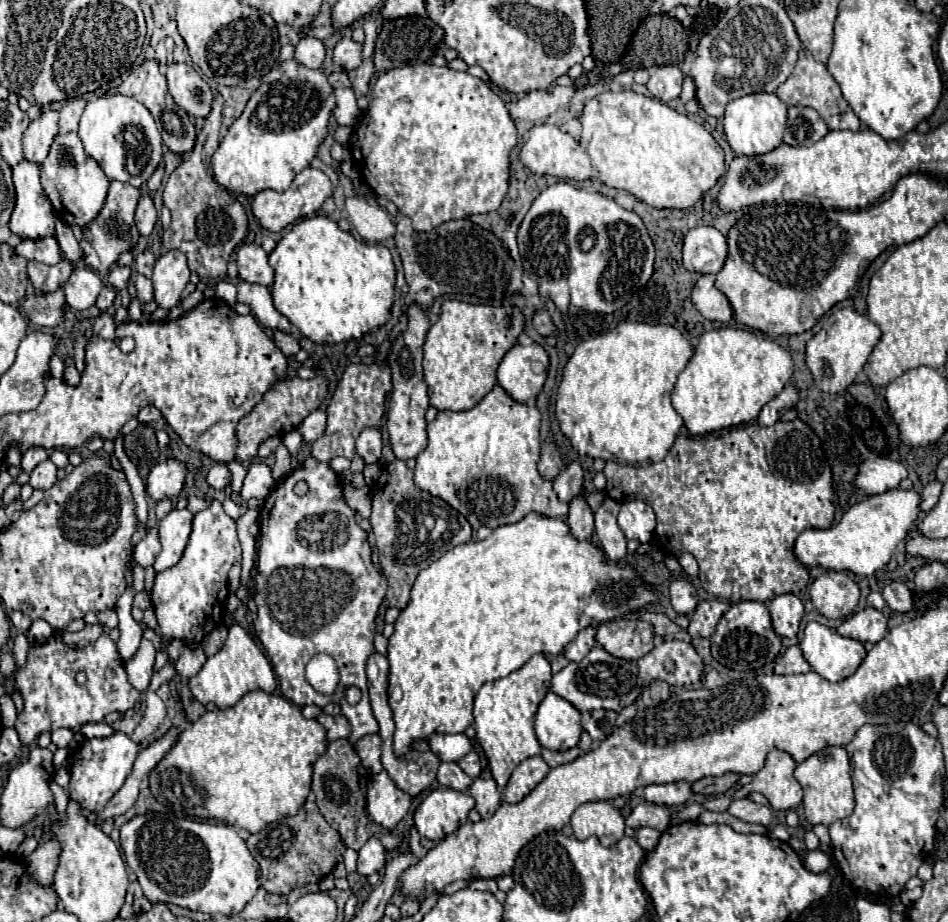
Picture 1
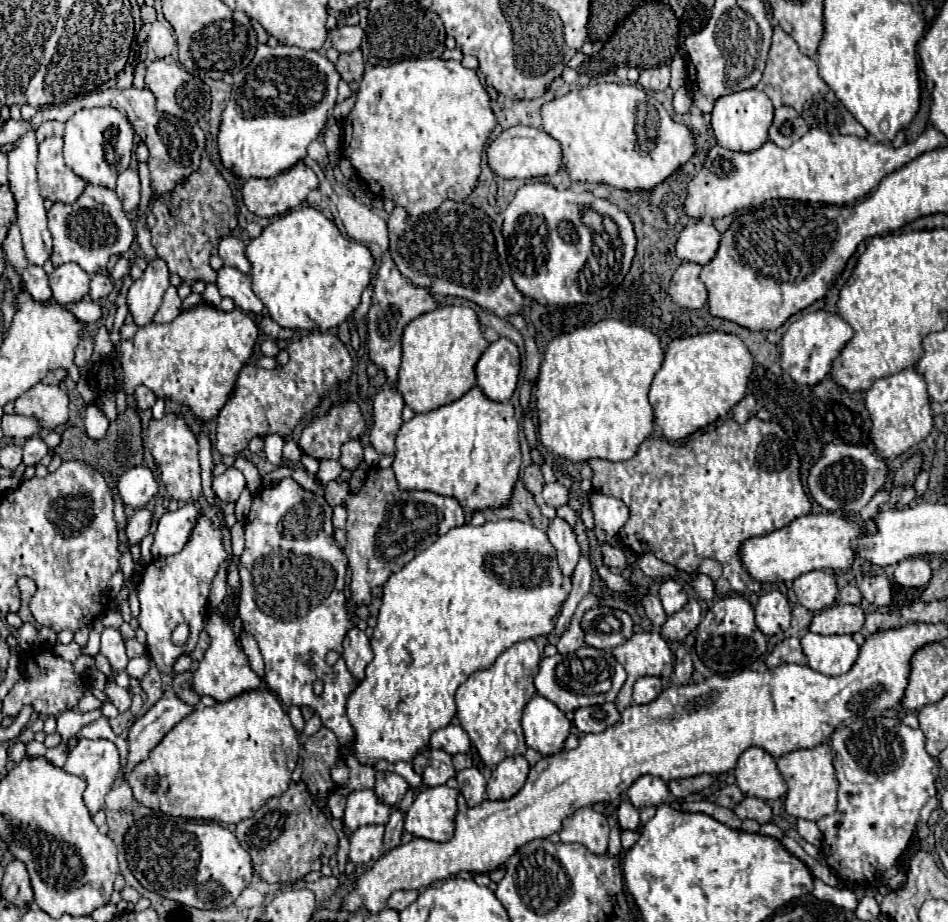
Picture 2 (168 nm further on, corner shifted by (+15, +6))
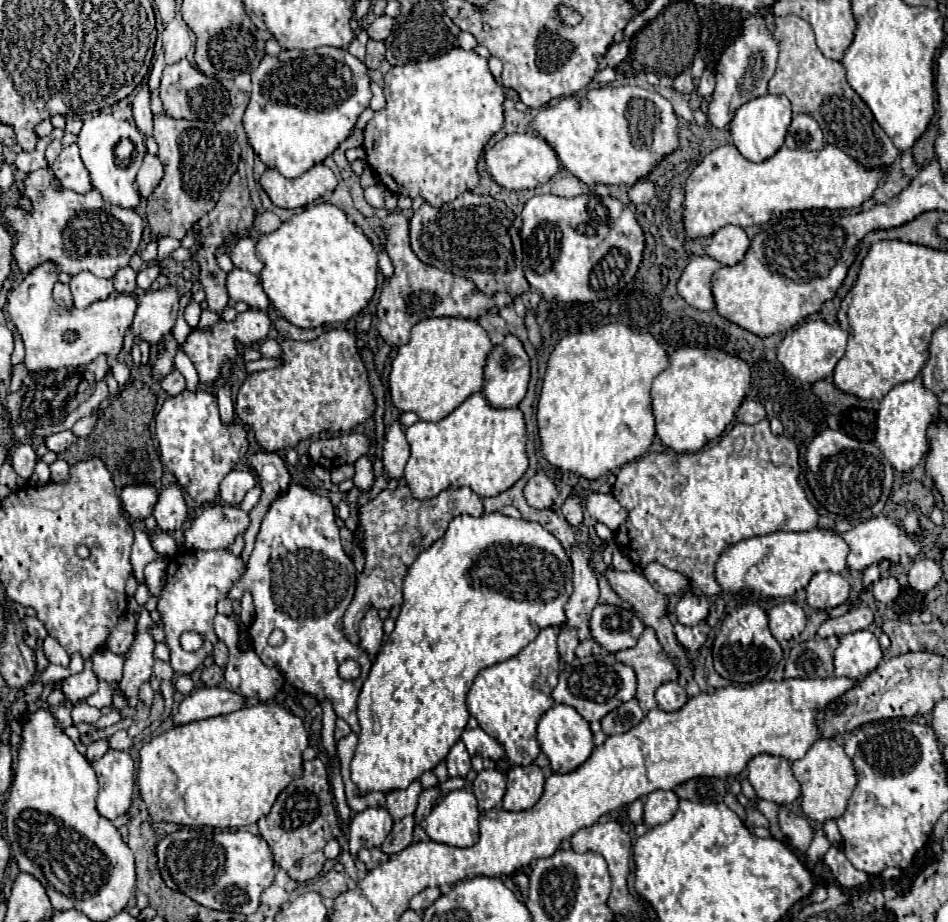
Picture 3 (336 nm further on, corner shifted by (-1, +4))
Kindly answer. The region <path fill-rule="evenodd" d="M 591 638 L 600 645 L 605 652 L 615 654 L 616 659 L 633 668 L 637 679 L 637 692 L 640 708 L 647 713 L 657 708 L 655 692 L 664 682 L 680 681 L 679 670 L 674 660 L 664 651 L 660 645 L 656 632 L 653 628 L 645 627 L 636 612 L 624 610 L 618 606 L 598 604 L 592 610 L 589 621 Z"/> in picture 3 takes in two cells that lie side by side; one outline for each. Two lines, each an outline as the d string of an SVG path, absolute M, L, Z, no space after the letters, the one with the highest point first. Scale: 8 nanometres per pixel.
M598 604L589 621L591 638L605 652L616 654L636 645L644 633L645 624L636 612L618 606Z
M645 627L644 633L632 648L622 650L615 654L616 659L633 668L637 679L637 692L635 699L638 699L640 708L647 713L653 708L657 708L655 692L664 682L680 681L679 670L674 664L674 660L664 651L660 645L656 632L653 628Z

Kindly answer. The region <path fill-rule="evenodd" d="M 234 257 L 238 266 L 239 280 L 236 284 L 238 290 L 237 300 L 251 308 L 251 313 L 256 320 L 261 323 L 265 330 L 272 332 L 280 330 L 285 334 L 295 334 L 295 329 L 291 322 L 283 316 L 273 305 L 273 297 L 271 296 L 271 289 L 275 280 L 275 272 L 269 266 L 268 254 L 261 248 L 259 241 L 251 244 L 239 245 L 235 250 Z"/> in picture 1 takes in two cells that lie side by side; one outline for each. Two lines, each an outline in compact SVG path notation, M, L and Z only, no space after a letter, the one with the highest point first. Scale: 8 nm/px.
M259 241L239 245L234 257L238 266L239 280L251 284L273 287L275 272L269 266L268 254L261 248Z
M240 280L235 284L238 290L237 300L251 308L252 315L255 316L265 330L269 332L280 330L285 334L295 334L291 322L278 312L275 305L273 305L270 288Z

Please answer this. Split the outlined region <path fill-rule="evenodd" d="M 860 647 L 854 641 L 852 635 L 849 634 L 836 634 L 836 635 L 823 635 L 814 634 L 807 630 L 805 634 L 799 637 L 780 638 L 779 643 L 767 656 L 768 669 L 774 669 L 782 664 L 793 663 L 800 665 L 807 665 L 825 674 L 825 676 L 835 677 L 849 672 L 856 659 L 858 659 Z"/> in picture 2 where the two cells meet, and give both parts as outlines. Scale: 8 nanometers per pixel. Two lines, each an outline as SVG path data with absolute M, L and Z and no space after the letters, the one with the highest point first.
M809 630L802 634L801 645L807 666L830 677L849 672L860 650L852 635L814 634Z
M801 636L780 638L779 643L767 657L768 669L787 663L807 665L807 658L801 645Z

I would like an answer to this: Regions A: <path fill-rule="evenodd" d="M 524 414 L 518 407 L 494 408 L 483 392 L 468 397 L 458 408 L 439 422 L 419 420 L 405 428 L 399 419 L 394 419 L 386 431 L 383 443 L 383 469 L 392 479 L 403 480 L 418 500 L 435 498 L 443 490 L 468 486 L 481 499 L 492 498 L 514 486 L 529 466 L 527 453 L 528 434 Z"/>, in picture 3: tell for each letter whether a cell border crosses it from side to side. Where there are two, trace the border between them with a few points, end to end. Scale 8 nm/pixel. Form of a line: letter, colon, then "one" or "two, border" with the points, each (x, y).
A: two, border (406, 428), (404, 433), (410, 452), (403, 469), (403, 479)

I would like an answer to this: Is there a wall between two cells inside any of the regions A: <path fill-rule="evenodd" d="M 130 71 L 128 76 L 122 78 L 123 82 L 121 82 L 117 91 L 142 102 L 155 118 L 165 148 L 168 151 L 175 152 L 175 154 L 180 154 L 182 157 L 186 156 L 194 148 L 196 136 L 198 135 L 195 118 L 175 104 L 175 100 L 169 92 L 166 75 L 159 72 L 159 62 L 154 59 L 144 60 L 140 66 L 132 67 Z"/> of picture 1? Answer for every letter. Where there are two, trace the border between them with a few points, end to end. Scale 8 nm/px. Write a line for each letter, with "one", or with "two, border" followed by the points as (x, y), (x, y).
A: one

